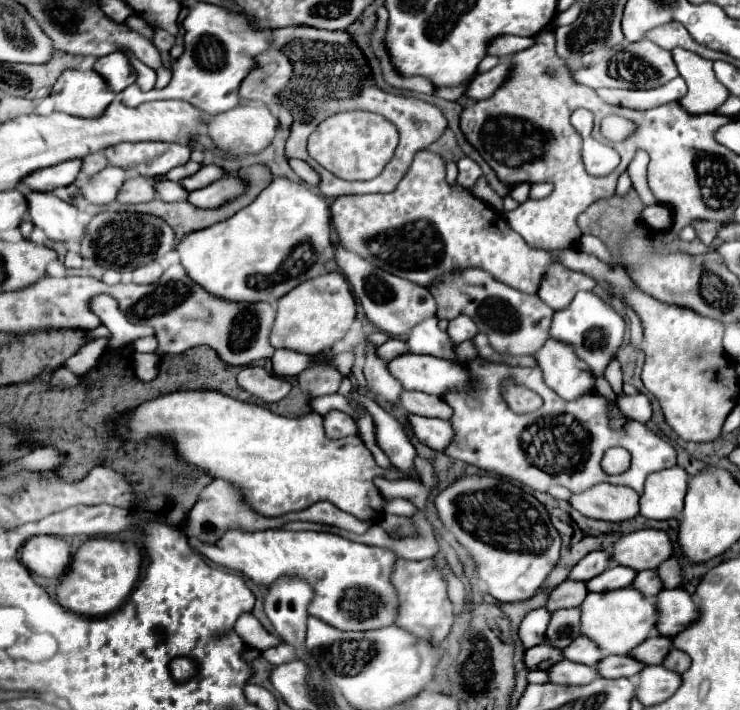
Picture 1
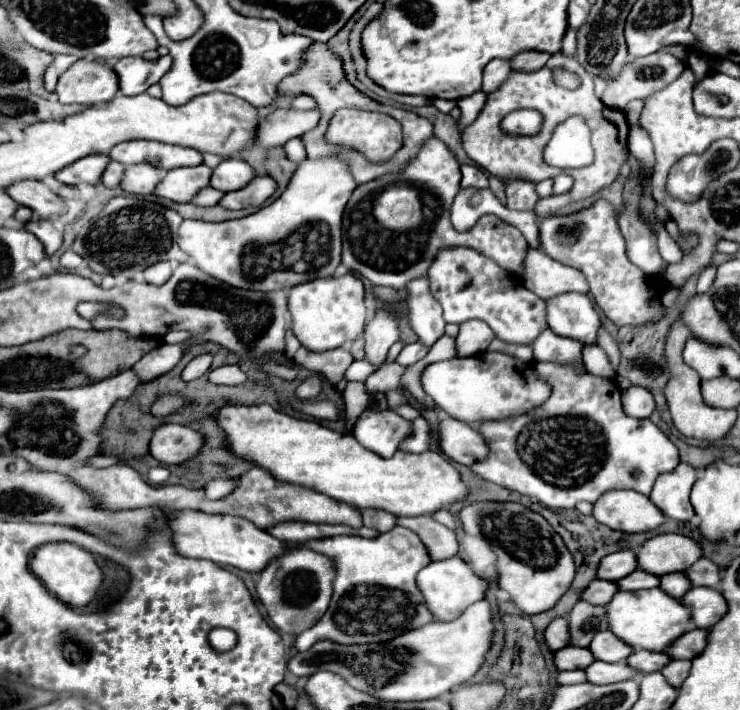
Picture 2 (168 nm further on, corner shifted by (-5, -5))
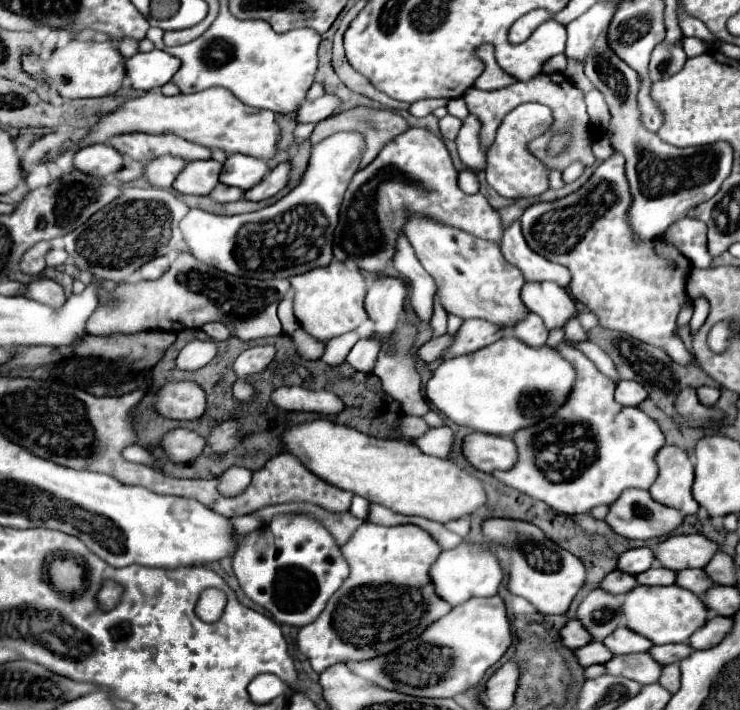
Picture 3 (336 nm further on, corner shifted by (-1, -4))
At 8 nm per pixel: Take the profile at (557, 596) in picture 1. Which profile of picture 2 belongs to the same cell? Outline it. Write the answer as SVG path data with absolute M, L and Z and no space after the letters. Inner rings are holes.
M595 580L591 582L591 586L583 592L583 600L597 604L597 606L605 606L607 602L611 602L611 598L619 592L619 584L611 582L611 580Z

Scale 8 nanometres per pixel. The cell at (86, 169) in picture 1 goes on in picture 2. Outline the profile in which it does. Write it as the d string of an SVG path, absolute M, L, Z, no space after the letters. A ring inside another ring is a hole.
M111 162L111 166L107 166L101 182L107 186L107 188L117 188L121 178L123 178L123 172L125 172L125 166L119 164L119 162Z

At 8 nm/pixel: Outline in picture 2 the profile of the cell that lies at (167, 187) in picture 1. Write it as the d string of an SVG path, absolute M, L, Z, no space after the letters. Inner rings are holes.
M207 188L207 190L201 190L193 202L199 202L199 206L215 206L219 204L219 200L225 196L225 192L221 190L215 190L215 188Z

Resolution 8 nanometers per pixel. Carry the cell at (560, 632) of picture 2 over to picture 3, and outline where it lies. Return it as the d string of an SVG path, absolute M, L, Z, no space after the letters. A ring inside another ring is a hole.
M571 619L563 631L559 631L561 635L561 643L567 647L567 649L579 649L583 645L587 645L591 641L591 635L583 629L583 625L577 621L577 619Z

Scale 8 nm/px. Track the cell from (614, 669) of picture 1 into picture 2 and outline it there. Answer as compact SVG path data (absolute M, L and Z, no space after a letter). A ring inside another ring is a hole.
M639 650L639 652L631 654L631 658L627 658L627 662L631 662L631 666L637 666L637 670L641 674L649 674L649 672L657 672L663 666L667 666L671 662L671 656L665 652Z

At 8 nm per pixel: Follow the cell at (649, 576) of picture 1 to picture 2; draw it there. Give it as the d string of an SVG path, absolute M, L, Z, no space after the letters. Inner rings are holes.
M681 572L681 574L665 574L665 576L661 576L661 588L667 590L667 594L671 594L675 598L683 598L693 588L693 584L687 578L687 574Z

